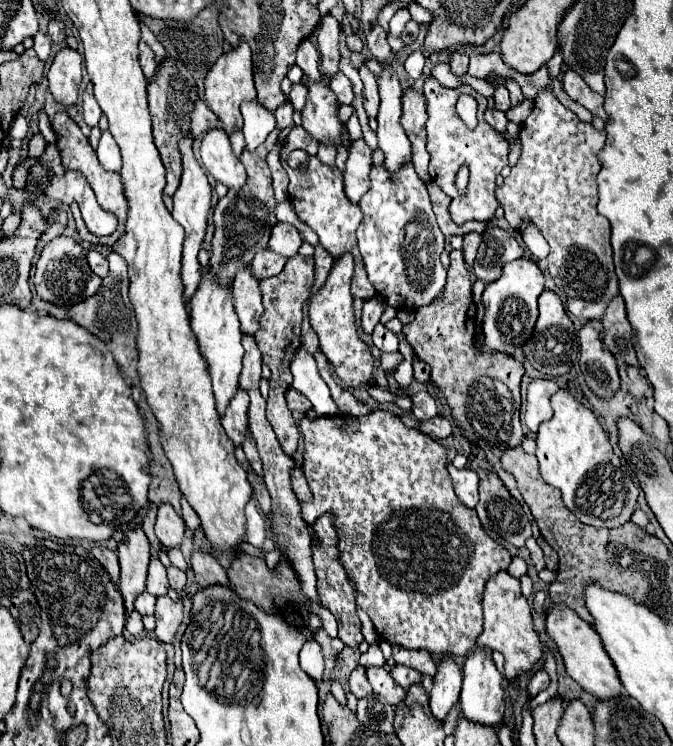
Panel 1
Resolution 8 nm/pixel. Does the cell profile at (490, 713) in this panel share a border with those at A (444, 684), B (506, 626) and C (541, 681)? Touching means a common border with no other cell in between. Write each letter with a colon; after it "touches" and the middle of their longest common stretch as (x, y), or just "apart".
A: touches (461, 686)
B: touches (483, 649)
C: apart

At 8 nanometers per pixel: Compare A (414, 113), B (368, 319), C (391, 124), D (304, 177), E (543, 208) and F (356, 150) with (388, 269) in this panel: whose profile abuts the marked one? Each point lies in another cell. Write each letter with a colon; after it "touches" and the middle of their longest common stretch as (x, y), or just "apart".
A: touches (417, 173)
B: touches (384, 297)
C: touches (397, 171)
D: touches (359, 251)
E: apart
F: touches (369, 184)

